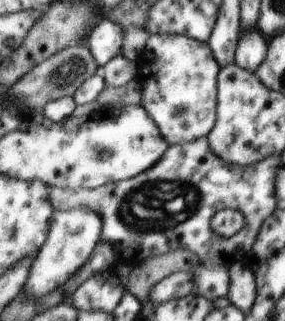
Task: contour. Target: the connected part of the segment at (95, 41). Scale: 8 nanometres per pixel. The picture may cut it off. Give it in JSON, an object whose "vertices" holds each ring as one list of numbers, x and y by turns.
{"vertices":[[101,19,99,25,89,32,89,49,98,66,104,66,121,54,124,31,117,23]]}

